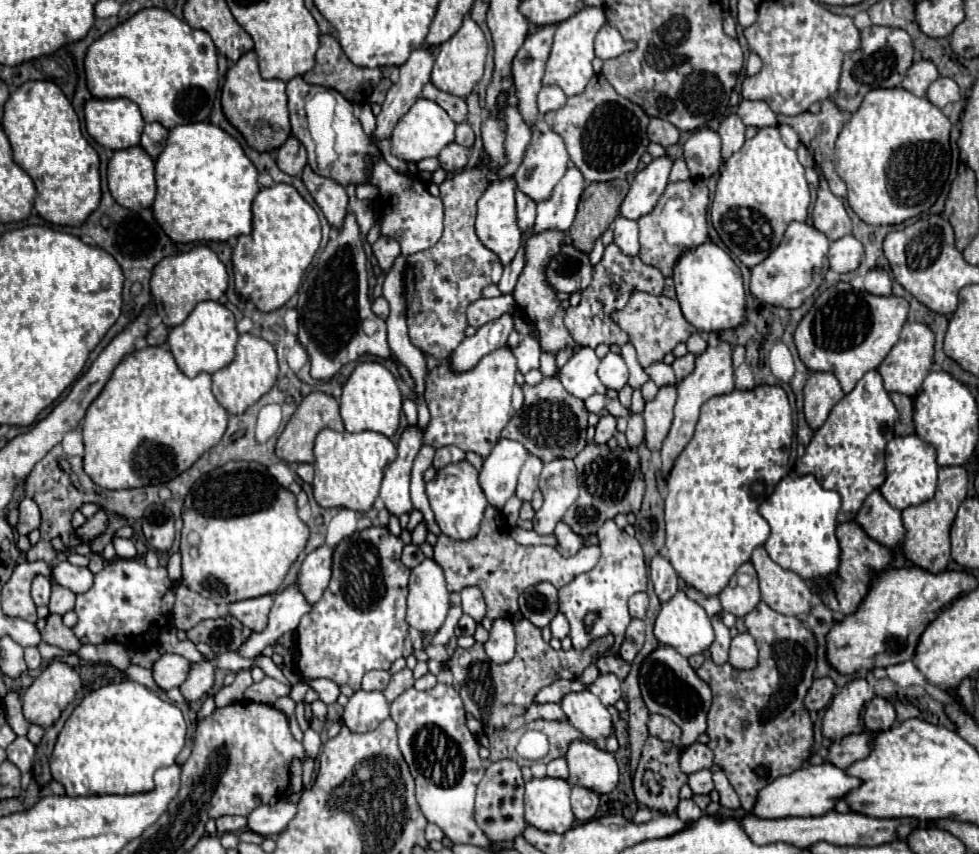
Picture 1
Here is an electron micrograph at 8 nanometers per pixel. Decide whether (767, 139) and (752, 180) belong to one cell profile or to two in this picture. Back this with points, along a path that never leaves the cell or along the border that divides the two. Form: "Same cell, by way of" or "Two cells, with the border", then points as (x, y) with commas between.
Same cell, by way of (755, 151), (754, 178)

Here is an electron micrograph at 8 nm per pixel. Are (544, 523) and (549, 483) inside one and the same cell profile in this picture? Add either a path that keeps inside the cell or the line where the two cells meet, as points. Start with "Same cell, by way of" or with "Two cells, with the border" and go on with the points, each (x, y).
Same cell, by way of (556, 506)

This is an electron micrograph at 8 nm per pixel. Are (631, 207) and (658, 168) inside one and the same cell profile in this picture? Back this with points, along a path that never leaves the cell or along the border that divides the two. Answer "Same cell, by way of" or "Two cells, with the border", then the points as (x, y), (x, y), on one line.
Same cell, by way of (641, 194)

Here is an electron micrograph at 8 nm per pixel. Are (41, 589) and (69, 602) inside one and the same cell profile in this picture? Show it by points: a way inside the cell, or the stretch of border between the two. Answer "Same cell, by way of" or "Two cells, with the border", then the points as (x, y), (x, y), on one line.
Two cells, with the border (47, 606), (51, 603), (51, 598), (54, 595), (54, 583)

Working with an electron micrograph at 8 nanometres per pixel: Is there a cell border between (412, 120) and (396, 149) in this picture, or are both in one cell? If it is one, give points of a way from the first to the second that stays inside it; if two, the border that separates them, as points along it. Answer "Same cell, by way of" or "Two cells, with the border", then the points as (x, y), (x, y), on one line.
Same cell, by way of (410, 140)

